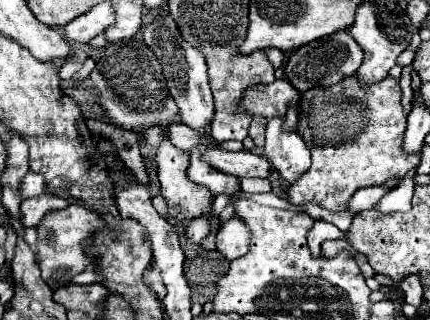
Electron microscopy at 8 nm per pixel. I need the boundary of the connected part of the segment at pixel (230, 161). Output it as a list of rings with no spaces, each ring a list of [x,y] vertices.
[[[207,150],[203,158],[217,170],[239,178],[269,178],[271,174],[271,164],[251,150],[239,150],[239,152]]]

